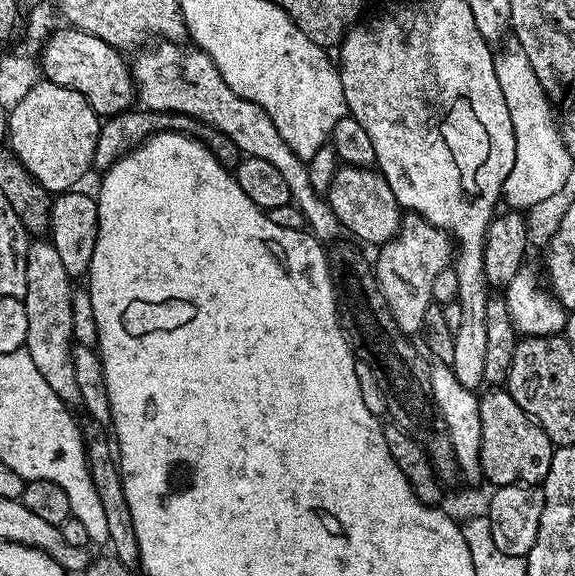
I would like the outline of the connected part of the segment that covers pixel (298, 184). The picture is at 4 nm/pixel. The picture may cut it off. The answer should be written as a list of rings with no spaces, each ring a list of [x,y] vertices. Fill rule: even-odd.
[[[160,39],[148,43],[135,64],[133,60],[138,103],[143,103],[140,105],[148,112],[180,112],[199,124],[213,126],[221,130],[221,134],[233,138],[243,156],[265,158],[265,162],[277,166],[277,170],[281,170],[281,178],[285,178],[285,183],[289,185],[291,203],[301,210],[311,235],[320,242],[334,241],[338,237],[335,235],[341,232],[337,214],[333,214],[320,192],[313,190],[305,161],[297,158],[297,154],[289,150],[285,138],[277,134],[273,118],[269,118],[261,106],[233,94],[233,90],[225,86],[225,78],[221,78],[213,62],[201,49],[194,46],[186,48],[185,45],[183,42]]]

